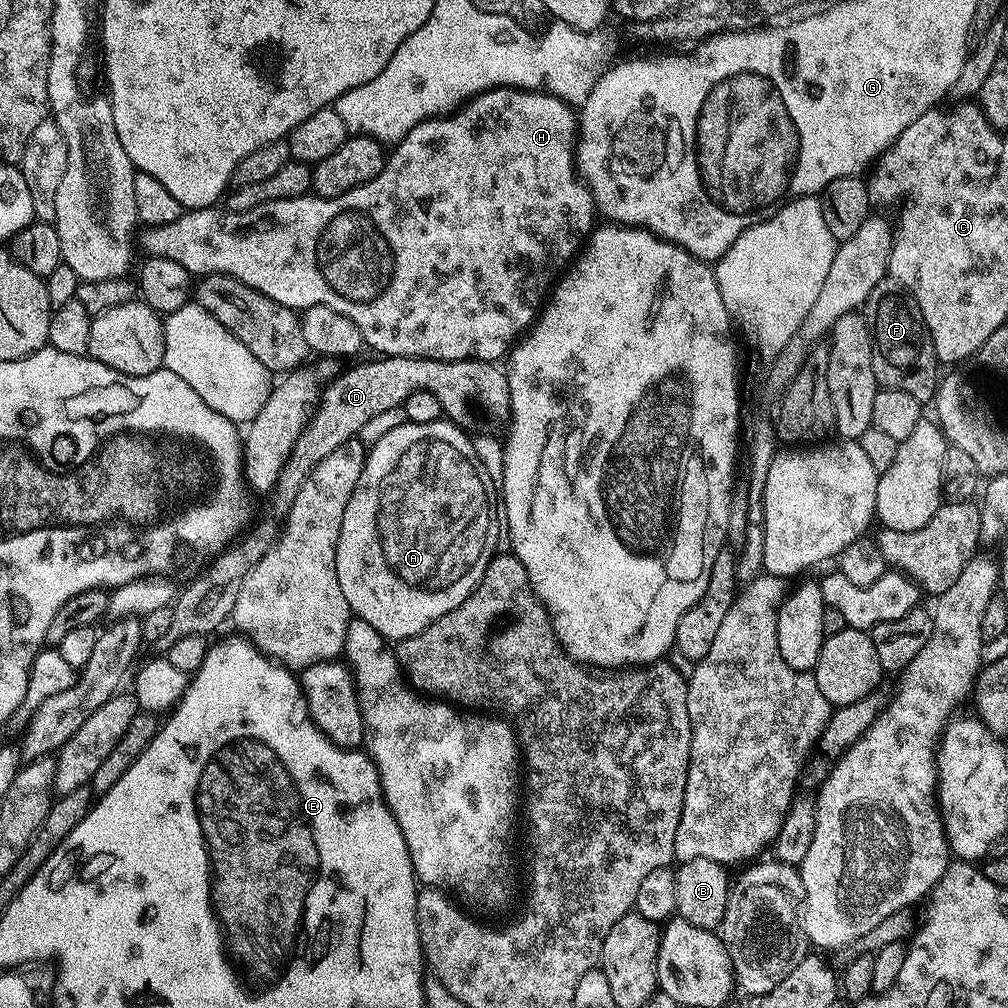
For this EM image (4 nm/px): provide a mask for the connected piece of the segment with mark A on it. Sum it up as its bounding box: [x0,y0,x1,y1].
[336,418,502,642]

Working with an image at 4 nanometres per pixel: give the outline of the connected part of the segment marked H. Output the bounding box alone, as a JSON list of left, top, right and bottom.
[138,88,594,362]

